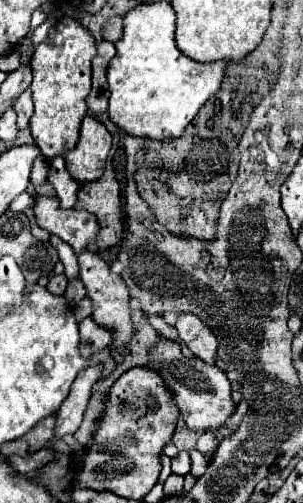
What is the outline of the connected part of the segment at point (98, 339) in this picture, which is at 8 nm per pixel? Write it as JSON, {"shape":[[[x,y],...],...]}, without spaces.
{"shape":[[[91,317],[83,319],[79,323],[79,333],[81,333],[81,351],[83,355],[93,355],[95,351],[101,351],[101,349],[109,349],[111,343],[113,343],[113,335],[111,331],[105,331],[103,327],[95,325],[95,321]]]}

